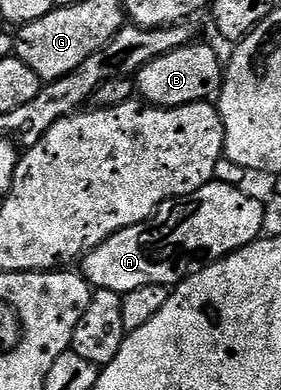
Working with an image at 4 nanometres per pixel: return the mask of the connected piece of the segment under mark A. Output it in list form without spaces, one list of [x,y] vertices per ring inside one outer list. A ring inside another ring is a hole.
[[[210,181],[180,199],[168,199],[167,202],[150,215],[146,223],[131,225],[103,241],[93,251],[88,251],[79,263],[80,274],[89,280],[94,288],[103,291],[124,293],[139,289],[143,285],[163,285],[172,288],[183,282],[188,275],[201,270],[207,263],[216,263],[219,259],[251,245],[262,238],[265,227],[265,207],[253,195],[232,187],[229,183]]]

